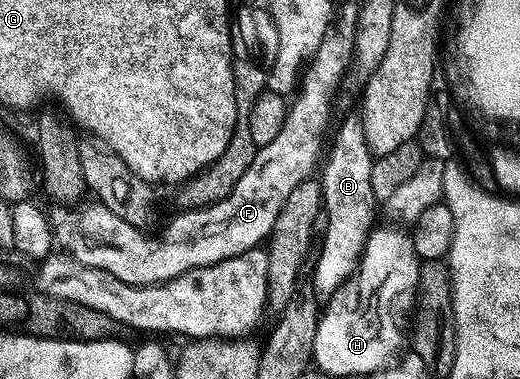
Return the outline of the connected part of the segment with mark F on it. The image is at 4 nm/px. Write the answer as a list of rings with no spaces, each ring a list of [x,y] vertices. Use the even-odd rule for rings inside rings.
[[[337,27],[325,32],[323,43],[319,43],[315,55],[307,62],[299,88],[292,98],[294,101],[288,102],[279,135],[275,135],[271,143],[258,148],[251,167],[243,171],[243,179],[235,183],[231,195],[212,205],[190,208],[190,213],[176,214],[172,218],[173,233],[169,233],[169,241],[173,241],[173,249],[169,249],[169,253],[173,253],[173,269],[169,269],[169,273],[179,276],[191,268],[231,259],[260,246],[268,238],[275,227],[275,219],[279,219],[279,211],[283,211],[283,203],[287,203],[287,195],[291,195],[299,183],[310,180],[322,160],[323,146],[330,132],[329,120],[333,117],[333,100],[345,72],[355,61],[353,36],[352,32],[344,33]]]

